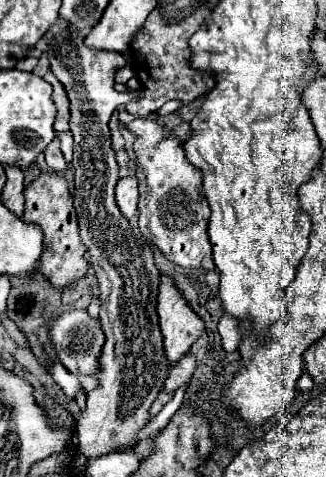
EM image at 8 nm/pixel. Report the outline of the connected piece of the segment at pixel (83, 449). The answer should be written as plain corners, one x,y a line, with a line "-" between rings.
67,26
47,46
49,56
49,70
55,78
63,84
69,106
71,106
71,134
73,134
73,170
75,170
75,210
79,216
79,230
83,244
89,250
91,264
99,278
101,288
101,324
103,332
107,334
107,342
103,346
101,362
103,370
99,372
99,388
87,392
87,410
77,420
77,434
79,434
79,452
87,458
99,458
115,450
129,450
137,446
137,432
149,424
149,408
157,398
163,382
169,374
167,356
163,350
163,334
157,322
157,286
159,286
159,270
153,262
153,250
147,242
143,242
133,230
131,224
123,218
115,204
115,184
119,180
119,166
115,162
115,152
111,150
111,134
109,134
109,118
117,106
125,106
127,102
139,99
143,90
133,92
115,92
113,76
119,68
127,66
129,60
123,58
119,52
107,52
85,46
85,36
81,32
73,32
73,26

